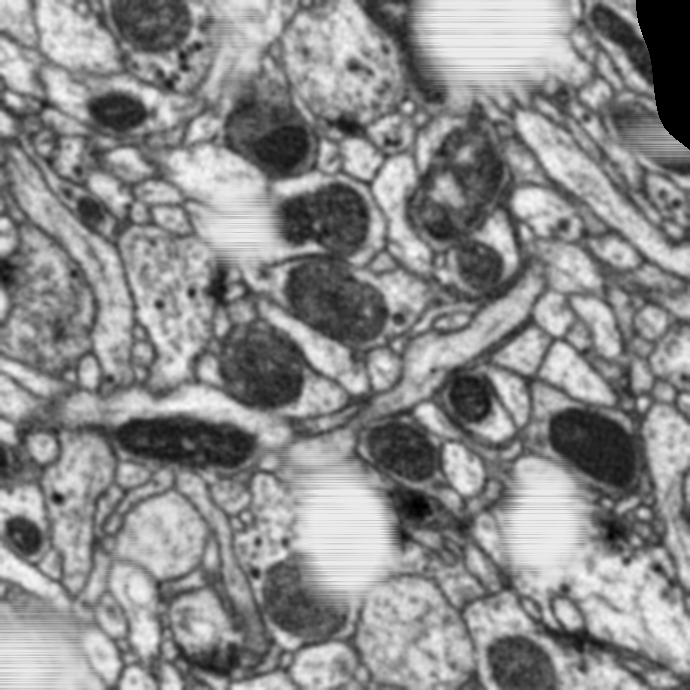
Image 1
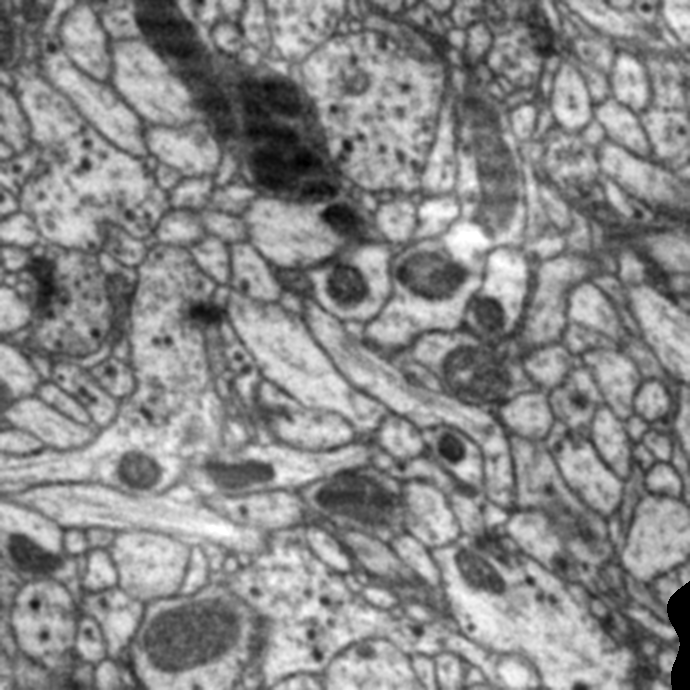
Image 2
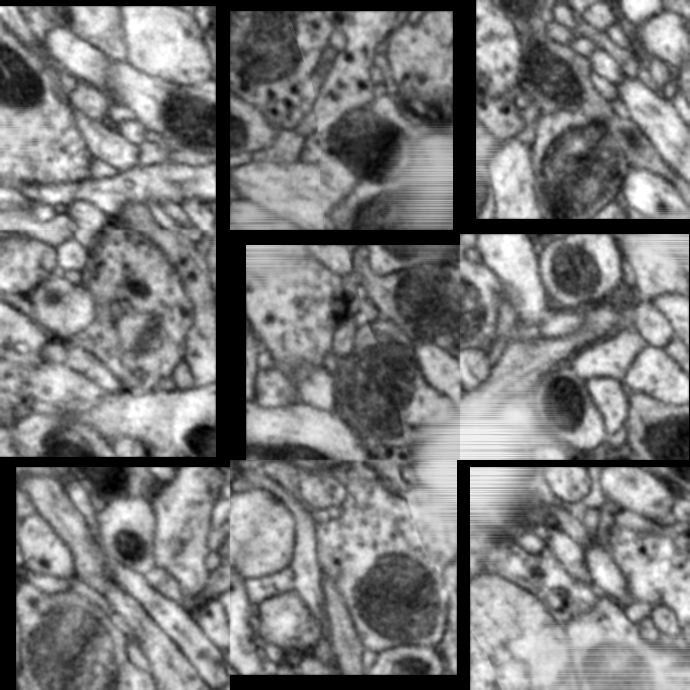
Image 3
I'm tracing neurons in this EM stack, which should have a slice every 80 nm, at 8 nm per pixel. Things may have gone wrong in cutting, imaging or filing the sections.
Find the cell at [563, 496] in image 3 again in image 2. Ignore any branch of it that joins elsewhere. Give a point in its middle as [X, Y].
[429, 518]

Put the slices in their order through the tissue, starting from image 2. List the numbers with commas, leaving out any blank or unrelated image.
2, 1, 3

